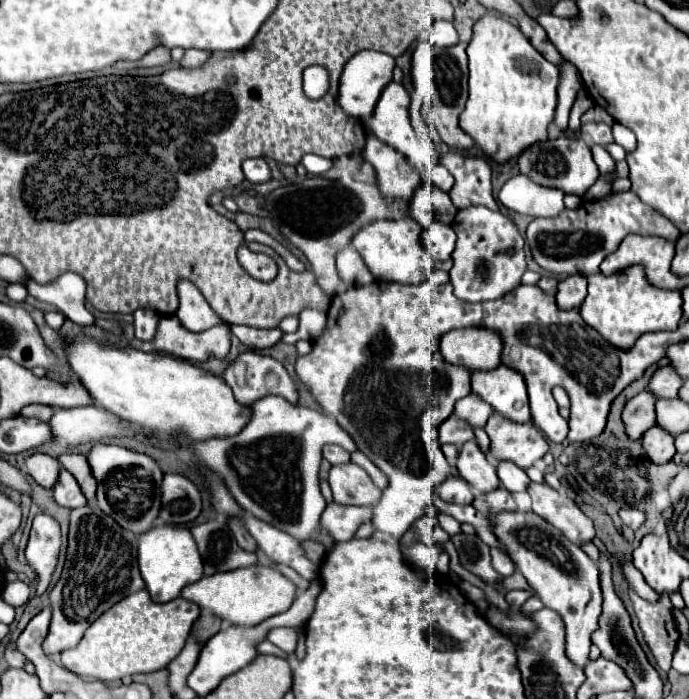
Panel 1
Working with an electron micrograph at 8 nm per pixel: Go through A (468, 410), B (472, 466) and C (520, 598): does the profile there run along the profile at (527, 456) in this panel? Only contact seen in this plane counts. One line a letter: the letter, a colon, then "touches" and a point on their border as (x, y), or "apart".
A: touches (487, 419)
B: touches (489, 461)
C: apart

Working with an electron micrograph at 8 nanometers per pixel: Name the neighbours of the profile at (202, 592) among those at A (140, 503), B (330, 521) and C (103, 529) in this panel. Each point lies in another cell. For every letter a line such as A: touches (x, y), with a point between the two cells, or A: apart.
A: apart
B: apart
C: apart

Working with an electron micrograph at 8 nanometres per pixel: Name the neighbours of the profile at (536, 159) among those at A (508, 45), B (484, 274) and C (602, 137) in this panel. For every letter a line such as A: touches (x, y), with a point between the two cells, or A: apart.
A: touches (531, 144)
B: apart
C: touches (585, 140)

